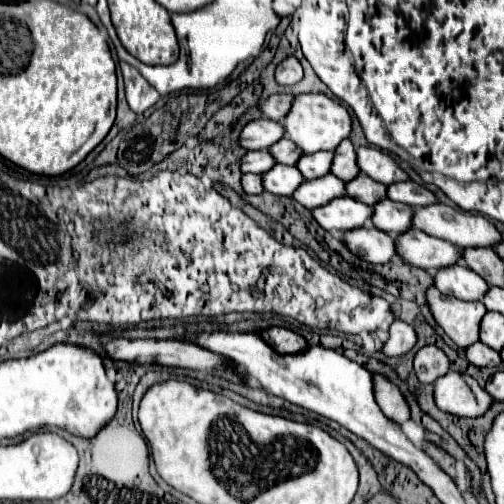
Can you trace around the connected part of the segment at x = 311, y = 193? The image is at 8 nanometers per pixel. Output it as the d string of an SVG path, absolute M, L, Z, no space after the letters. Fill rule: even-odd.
M333 174L321 176L319 180L305 180L293 194L291 198L297 200L299 204L303 204L305 208L317 208L323 206L327 202L331 202L333 198L345 196L345 182L339 180Z

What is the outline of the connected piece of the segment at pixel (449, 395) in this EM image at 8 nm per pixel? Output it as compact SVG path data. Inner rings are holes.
M449 370L433 384L435 404L439 410L453 416L481 416L491 406L493 398L469 374Z

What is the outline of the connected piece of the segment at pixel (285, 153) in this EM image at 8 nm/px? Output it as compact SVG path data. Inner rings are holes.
M283 138L283 140L279 140L275 146L271 146L269 152L271 152L271 156L275 156L275 162L287 164L287 166L295 166L295 162L299 160L299 156L303 154L303 152L301 152L291 140L287 140L287 138Z

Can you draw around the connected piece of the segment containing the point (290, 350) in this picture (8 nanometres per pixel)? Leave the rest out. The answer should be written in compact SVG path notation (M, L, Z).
M269 328L261 332L261 338L275 350L281 354L297 354L297 352L305 352L307 350L307 340L287 328Z

